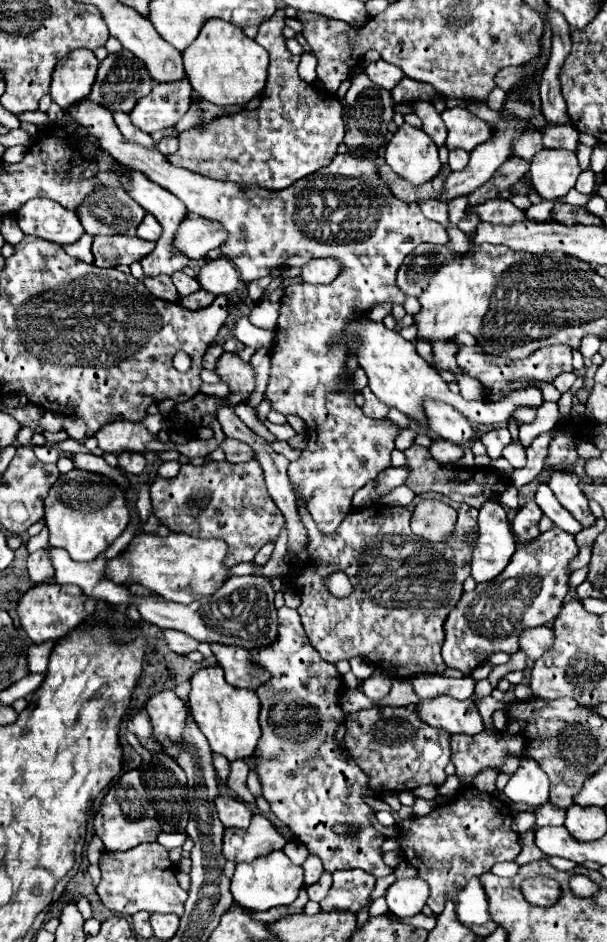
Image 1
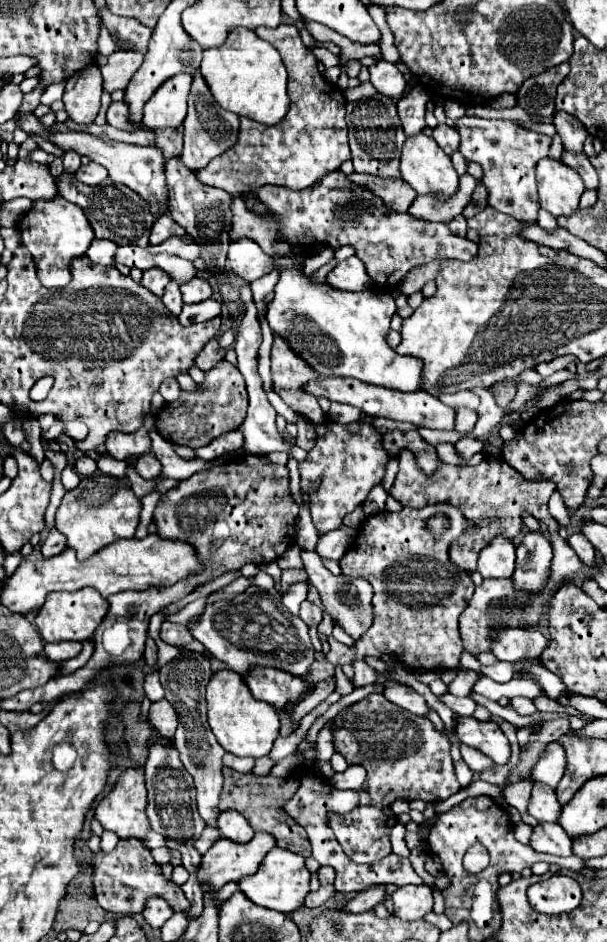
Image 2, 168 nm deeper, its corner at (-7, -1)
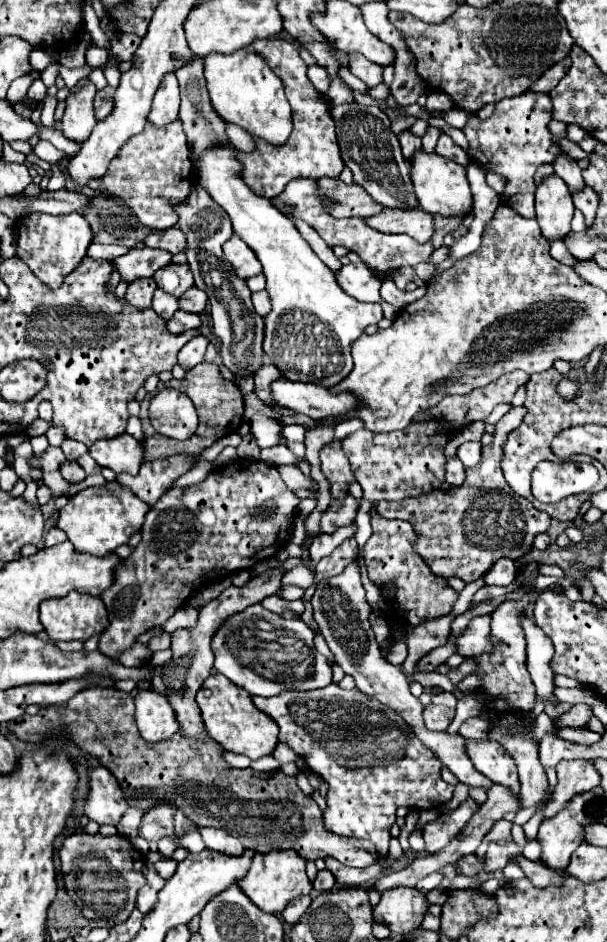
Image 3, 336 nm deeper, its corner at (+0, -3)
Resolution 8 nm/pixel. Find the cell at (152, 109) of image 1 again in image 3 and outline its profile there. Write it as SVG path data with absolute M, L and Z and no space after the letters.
M168 74L164 78L164 84L160 84L160 88L156 90L154 102L152 102L152 110L148 114L148 122L162 128L166 124L170 124L172 120L176 120L176 112L180 106L180 90L178 90L178 80L174 74Z

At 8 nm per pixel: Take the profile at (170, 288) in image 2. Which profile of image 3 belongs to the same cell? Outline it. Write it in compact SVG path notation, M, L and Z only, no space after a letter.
M156 290L154 300L152 300L152 308L158 316L162 316L164 320L170 320L172 314L178 310L176 296L168 296L164 290Z

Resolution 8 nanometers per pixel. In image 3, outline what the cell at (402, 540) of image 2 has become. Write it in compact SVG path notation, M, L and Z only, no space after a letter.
M380 514L372 516L372 538L364 546L364 556L368 562L368 574L370 580L382 588L382 586L394 586L396 596L392 600L392 614L390 620L404 622L406 626L418 626L428 620L446 616L452 606L458 600L458 592L448 586L448 582L442 576L436 576L428 564L418 556L414 550L414 544L418 540L418 532L412 524L404 520L388 520Z

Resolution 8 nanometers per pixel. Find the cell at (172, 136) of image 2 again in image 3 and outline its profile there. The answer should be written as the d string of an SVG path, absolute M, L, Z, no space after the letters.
M174 120L164 128L152 128L152 124L146 124L140 134L132 136L120 148L118 156L108 166L108 172L102 176L104 188L120 196L134 210L138 220L152 230L176 226L176 212L172 210L172 204L188 196L192 180L194 168L180 120Z

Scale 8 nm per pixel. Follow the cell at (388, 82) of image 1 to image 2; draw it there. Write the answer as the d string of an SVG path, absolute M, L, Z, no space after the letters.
M379 60L379 62L373 62L369 66L369 72L371 72L371 84L385 96L391 96L393 100L401 98L405 88L407 88L407 82L403 78L403 74L399 72L399 68L395 64L389 64L385 60Z

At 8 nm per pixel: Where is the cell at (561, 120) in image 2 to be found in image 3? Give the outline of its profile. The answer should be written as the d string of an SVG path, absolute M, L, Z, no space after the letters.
M558 156L556 162L554 162L554 172L568 184L570 192L576 192L576 190L580 190L584 186L582 168L570 156Z

